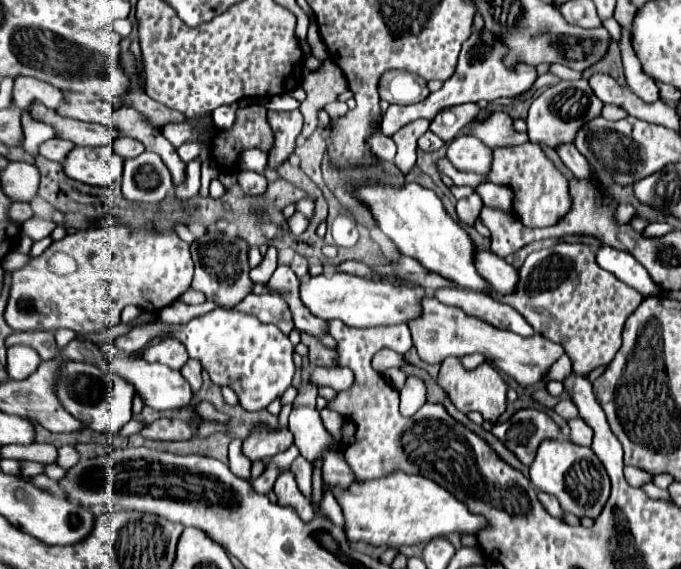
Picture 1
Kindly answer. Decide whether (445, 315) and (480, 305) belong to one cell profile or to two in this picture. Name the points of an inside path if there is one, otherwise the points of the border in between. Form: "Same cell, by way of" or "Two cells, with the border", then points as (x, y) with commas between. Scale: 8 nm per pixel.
Two cells, with the border (433, 294), (443, 304), (460, 308), (467, 314), (480, 318), (496, 328)

